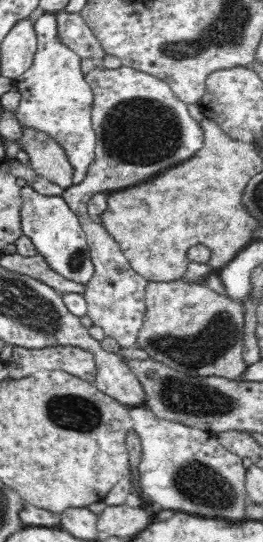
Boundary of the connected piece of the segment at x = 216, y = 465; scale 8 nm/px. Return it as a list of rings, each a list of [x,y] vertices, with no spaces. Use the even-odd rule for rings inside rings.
[[[145,406],[132,407],[129,413],[133,420],[133,430],[142,441],[142,459],[137,482],[145,496],[160,504],[162,510],[180,510],[198,516],[226,518],[227,521],[238,523],[246,520],[247,470],[242,465],[243,458],[226,450],[214,434],[160,418]]]

